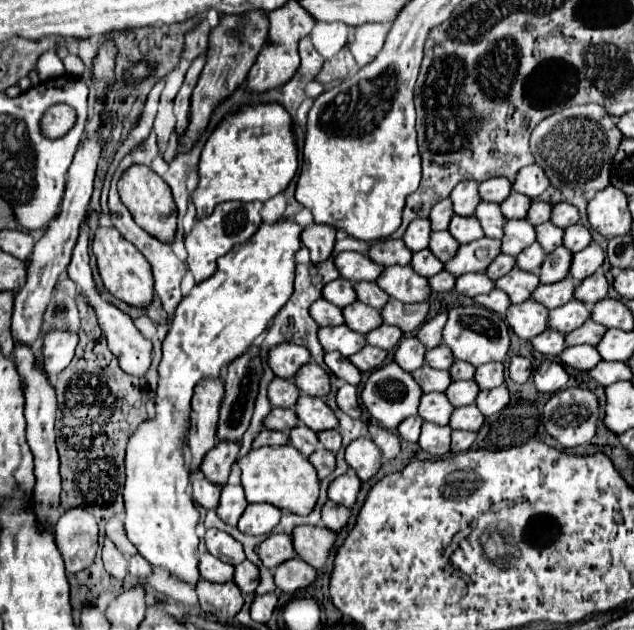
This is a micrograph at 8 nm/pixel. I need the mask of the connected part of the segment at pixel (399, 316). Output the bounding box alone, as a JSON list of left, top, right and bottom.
[382,299,428,333]

